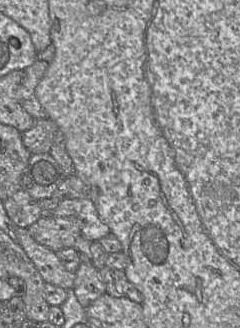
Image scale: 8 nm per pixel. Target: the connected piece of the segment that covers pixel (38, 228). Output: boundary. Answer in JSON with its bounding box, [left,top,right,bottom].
[28,214,82,252]

